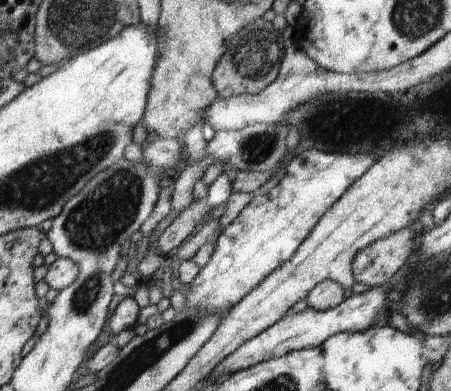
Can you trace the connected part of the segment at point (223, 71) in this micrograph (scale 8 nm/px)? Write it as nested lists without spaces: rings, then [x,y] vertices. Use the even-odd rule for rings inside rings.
[[[261,18],[245,25],[228,40],[225,54],[214,68],[211,80],[218,96],[228,99],[247,93],[254,95],[261,92],[277,78],[284,52],[282,31],[275,29],[271,21]]]

